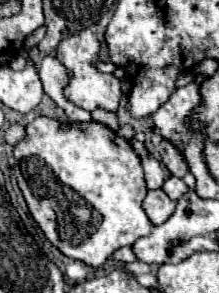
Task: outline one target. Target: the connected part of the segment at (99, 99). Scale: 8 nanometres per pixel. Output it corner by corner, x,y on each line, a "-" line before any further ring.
82,30
78,34
64,34
64,40
60,42
58,50
56,50
56,58
68,68
70,74
70,82
64,90
66,98
72,100
74,104
78,104
80,108
92,112
94,108
104,108
110,112
116,112
118,104
120,104
120,80
112,74
102,74
94,68
96,60
98,60
98,52
100,52
100,42
96,40
92,30

